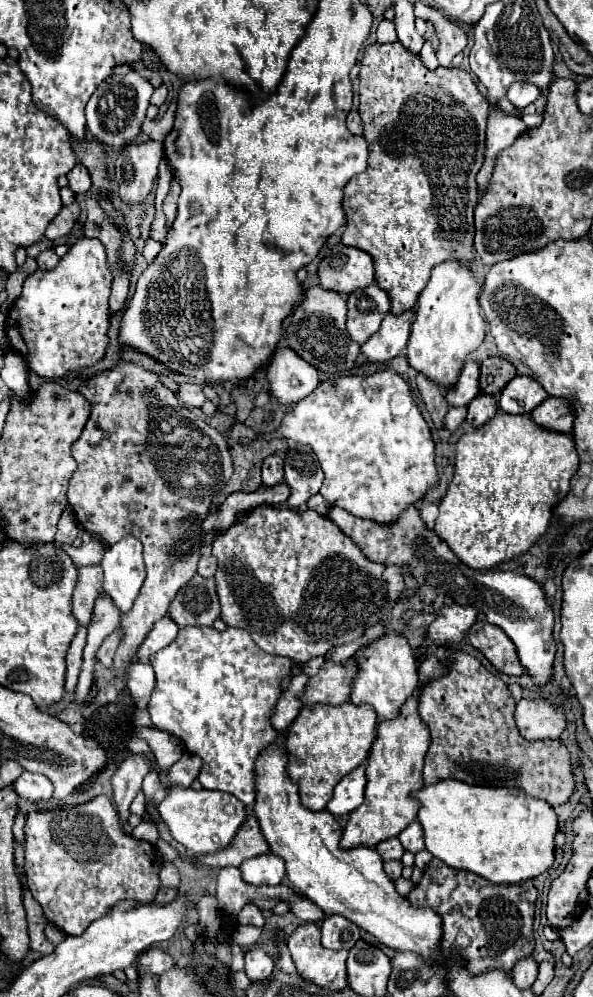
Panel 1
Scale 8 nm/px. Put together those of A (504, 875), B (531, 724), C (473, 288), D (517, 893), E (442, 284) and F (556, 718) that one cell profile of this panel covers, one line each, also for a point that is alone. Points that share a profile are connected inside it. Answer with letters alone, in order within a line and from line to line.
A
B F
C E
D

